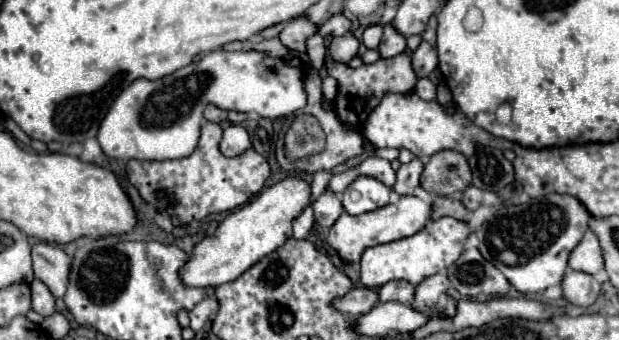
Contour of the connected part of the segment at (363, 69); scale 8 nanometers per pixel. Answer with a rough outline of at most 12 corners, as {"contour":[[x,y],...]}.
{"contour":[[406,53],[356,69],[328,61],[338,81],[334,111],[350,129],[388,93],[408,95],[416,75]]}

